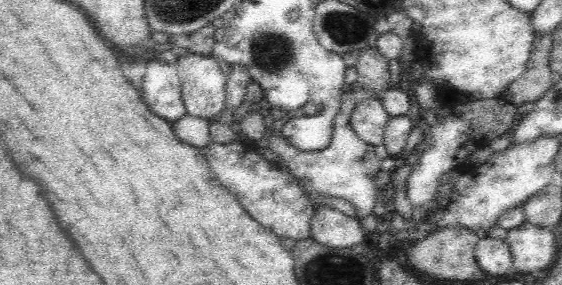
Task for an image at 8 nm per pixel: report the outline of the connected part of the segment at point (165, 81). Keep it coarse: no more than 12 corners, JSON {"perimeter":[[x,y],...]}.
{"perimeter":[[146,57],[141,94],[165,121],[186,114],[176,65]]}

